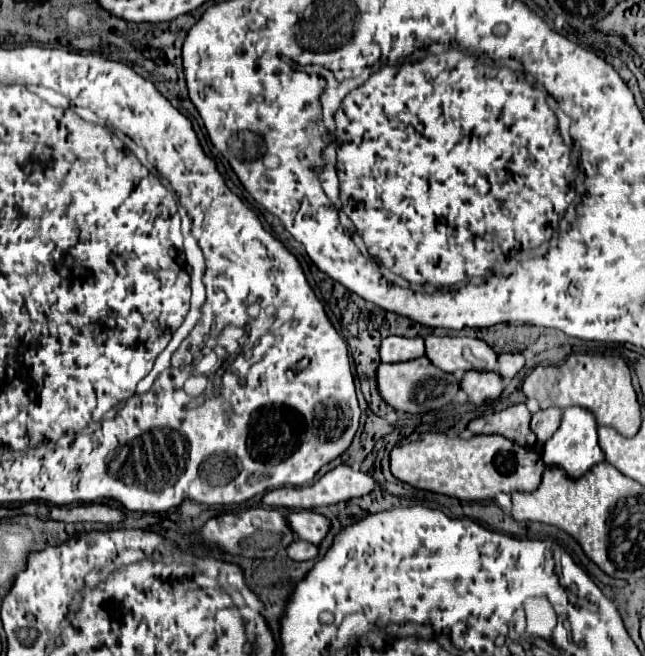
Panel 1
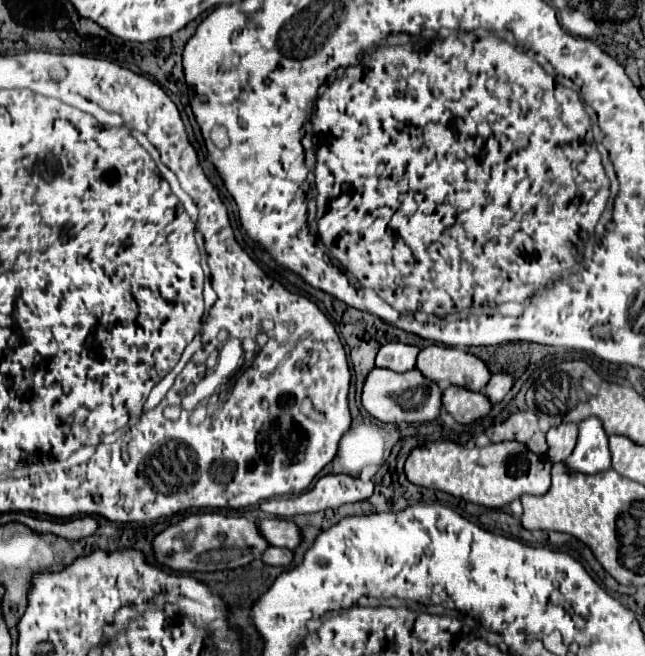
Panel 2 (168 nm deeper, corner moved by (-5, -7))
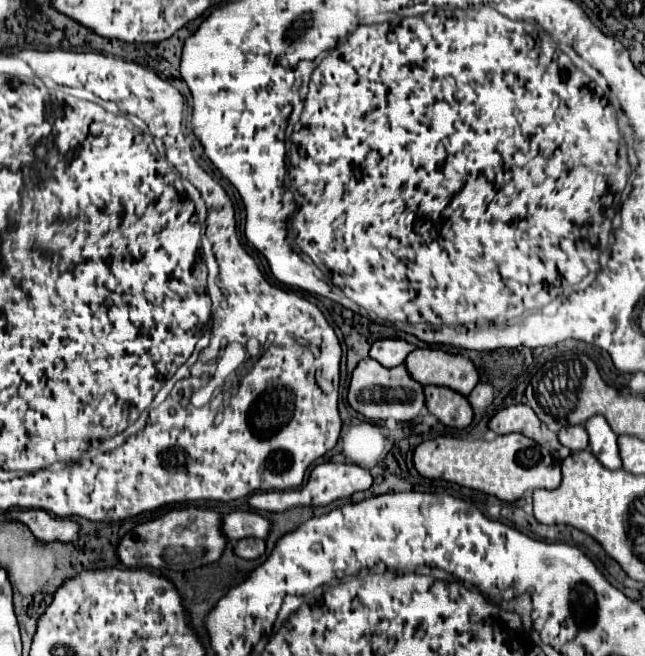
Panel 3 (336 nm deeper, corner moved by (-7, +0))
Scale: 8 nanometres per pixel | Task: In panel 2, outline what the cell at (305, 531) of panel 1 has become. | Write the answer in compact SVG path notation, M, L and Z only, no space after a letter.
M268 518L258 524L260 524L260 532L264 532L264 536L268 536L272 546L294 550L302 542L302 530L290 520Z

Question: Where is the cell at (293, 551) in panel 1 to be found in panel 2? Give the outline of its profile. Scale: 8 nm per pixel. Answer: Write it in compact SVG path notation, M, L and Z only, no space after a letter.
M272 546L268 552L264 552L262 560L266 564L272 564L272 566L290 566L294 560L294 554L288 548L274 548Z

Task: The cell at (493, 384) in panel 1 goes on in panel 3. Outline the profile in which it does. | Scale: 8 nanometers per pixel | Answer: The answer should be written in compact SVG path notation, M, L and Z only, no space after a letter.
M426 385L424 397L426 397L428 411L442 425L456 427L456 429L464 429L470 425L474 411L470 409L470 405L466 405L466 397L462 397L460 393L436 385Z

